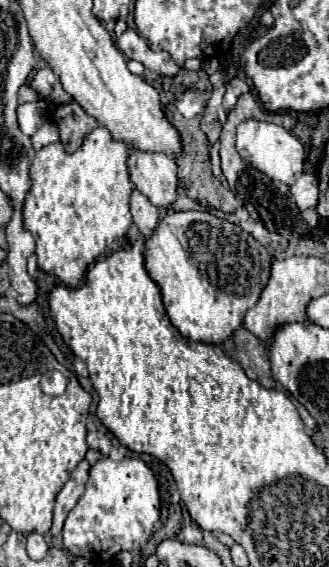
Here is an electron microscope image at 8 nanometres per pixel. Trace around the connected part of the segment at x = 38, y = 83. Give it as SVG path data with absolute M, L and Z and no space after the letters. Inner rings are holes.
M42 68L36 72L36 76L28 82L28 86L40 96L40 100L48 100L52 94L52 86L56 82L56 76L50 68Z

